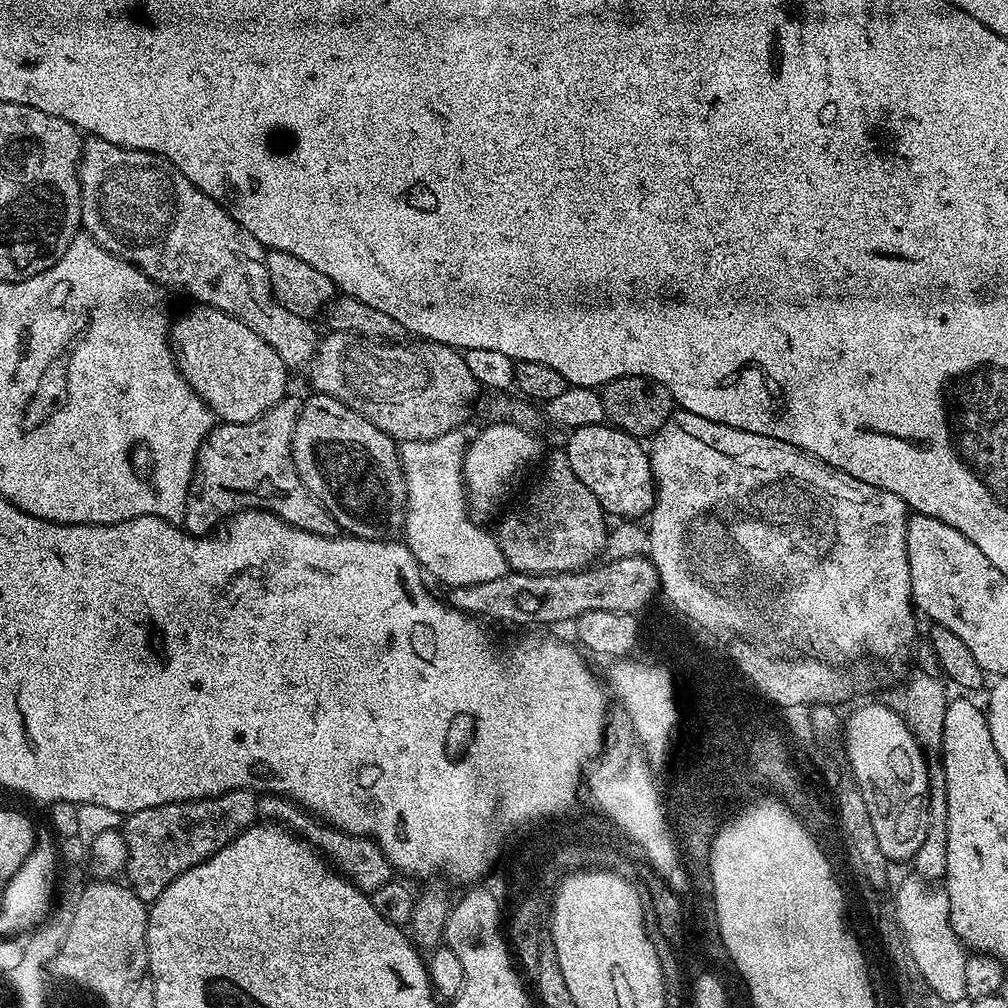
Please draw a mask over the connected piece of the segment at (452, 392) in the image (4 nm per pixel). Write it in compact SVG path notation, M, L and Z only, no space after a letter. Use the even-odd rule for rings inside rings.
M345 332L327 333L328 337L319 341L316 354L307 369L312 379L313 393L330 398L338 398L350 410L362 414L378 430L397 442L401 440L429 440L438 438L447 432L457 431L468 420L472 412L472 403L482 395L479 382L470 374L463 355L457 349L436 344L433 340L420 340L416 344L409 342L381 342L365 340L362 336Z

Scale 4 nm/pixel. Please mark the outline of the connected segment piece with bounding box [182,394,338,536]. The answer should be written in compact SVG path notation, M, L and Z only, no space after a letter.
M285 395L270 410L266 410L258 418L241 424L217 423L210 435L204 439L196 455L196 465L192 468L192 481L186 494L186 514L182 521L184 531L191 536L207 536L220 527L229 516L238 512L259 510L272 512L282 518L290 526L298 526L310 534L335 536L338 529L336 519L322 506L322 502L302 482L292 457L292 439L294 426L298 422L298 414L302 403L301 397Z

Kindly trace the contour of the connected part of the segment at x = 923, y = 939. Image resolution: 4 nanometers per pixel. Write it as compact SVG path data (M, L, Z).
M915 874L905 875L899 882L901 884L897 883L894 888L894 913L899 927L904 931L910 958L914 958L914 966L918 966L918 974L922 974L926 986L930 986L938 998L950 1006L956 1006L959 1000L963 1001L966 997L969 953L950 926L948 893L939 883Z

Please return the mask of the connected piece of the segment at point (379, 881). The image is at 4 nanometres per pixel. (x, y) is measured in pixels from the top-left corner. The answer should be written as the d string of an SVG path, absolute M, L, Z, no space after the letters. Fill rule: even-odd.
M264 794L256 802L257 817L265 824L282 824L295 832L305 844L311 844L319 855L345 880L349 880L359 892L371 894L374 890L386 886L394 878L391 862L382 854L382 850L367 836L355 836L327 824L312 812L306 811L300 804L295 804L289 796Z

